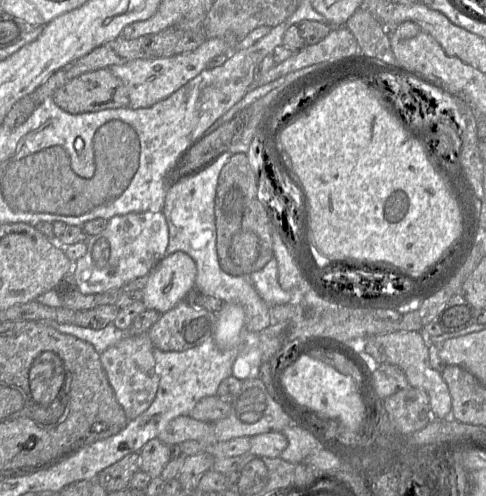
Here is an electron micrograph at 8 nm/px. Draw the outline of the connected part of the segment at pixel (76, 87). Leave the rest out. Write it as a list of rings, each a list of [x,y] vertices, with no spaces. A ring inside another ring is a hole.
[[[108,68],[84,73],[57,89],[52,99],[70,114],[128,107],[127,87]]]

